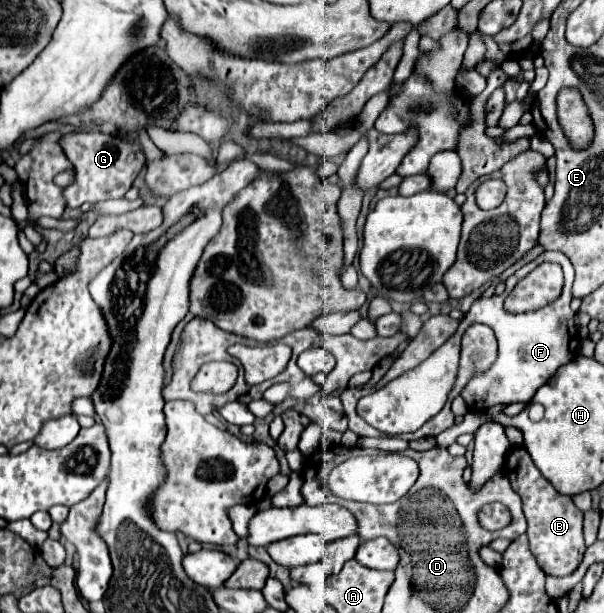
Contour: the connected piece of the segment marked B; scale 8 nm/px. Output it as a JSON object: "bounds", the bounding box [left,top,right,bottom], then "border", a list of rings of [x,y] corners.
{"bounds":[502,447,586,577],"border":[[[516,447],[514,451],[508,453],[502,465],[502,473],[510,477],[514,491],[522,497],[524,517],[528,521],[526,535],[530,539],[530,551],[536,557],[540,569],[552,577],[564,577],[574,573],[574,569],[578,569],[586,551],[584,537],[582,537],[582,511],[572,503],[570,497],[560,495],[542,477],[542,473],[534,467],[524,447]]]}

